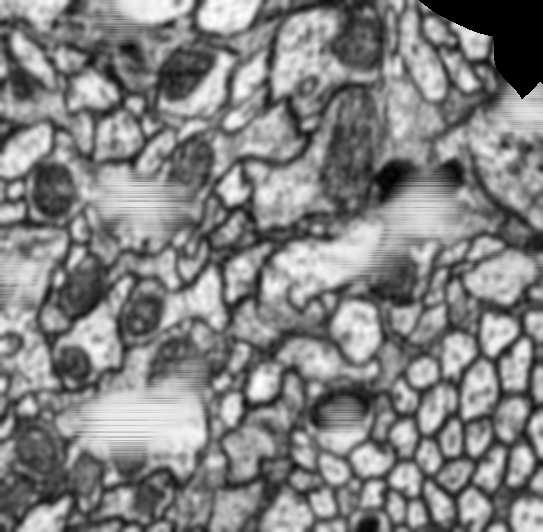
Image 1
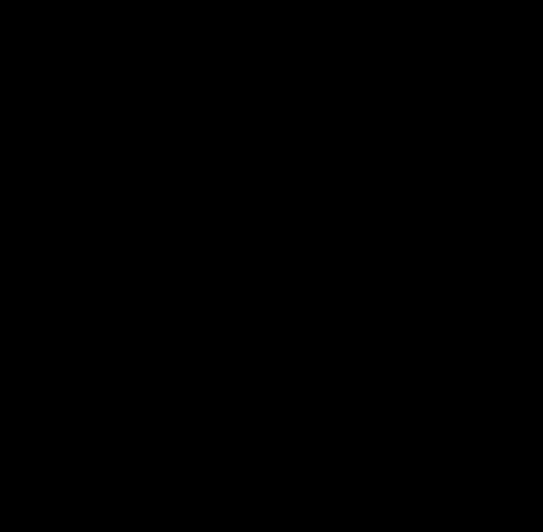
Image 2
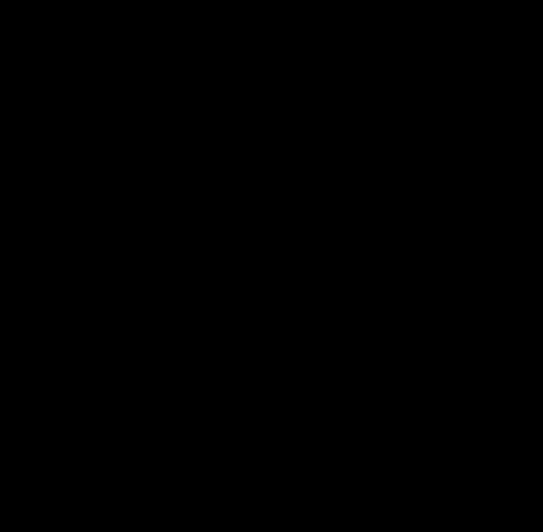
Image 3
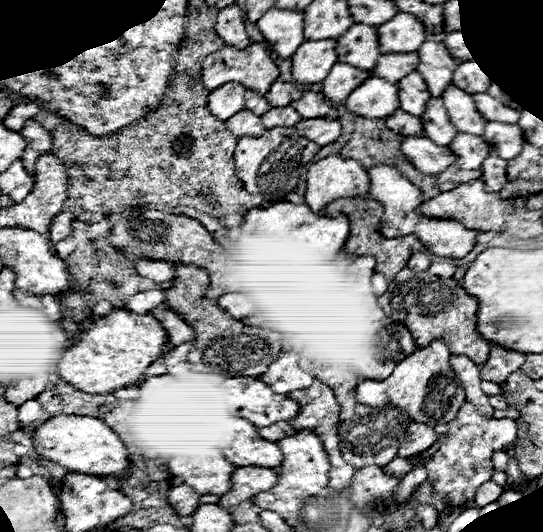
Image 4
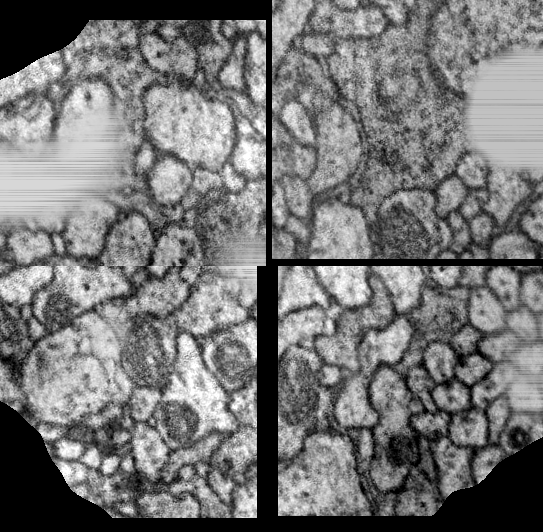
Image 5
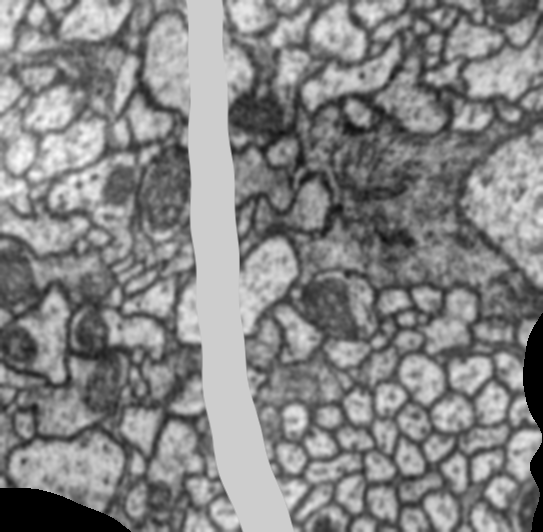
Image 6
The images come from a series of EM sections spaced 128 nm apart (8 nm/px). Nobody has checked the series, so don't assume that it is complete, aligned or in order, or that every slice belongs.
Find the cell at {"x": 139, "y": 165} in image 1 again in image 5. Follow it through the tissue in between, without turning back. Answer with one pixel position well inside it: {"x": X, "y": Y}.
{"x": 177, "y": 263}

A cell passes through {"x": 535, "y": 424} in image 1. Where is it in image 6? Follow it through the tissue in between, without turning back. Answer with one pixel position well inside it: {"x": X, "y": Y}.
{"x": 525, "y": 453}

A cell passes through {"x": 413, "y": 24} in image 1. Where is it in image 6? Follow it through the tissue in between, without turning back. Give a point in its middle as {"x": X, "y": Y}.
{"x": 401, "y": 98}

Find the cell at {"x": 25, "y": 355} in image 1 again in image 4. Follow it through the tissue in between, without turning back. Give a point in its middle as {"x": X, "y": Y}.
{"x": 458, "y": 463}

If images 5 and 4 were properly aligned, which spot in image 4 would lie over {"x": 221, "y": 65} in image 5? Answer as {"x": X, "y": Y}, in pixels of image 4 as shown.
{"x": 67, "y": 320}

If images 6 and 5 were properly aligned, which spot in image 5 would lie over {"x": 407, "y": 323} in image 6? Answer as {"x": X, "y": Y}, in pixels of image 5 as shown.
{"x": 471, "y": 214}

